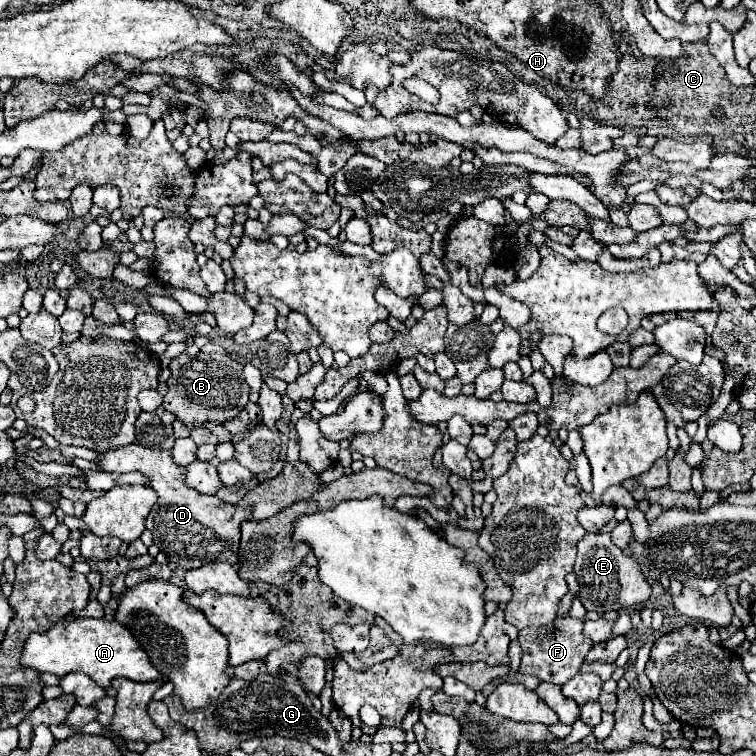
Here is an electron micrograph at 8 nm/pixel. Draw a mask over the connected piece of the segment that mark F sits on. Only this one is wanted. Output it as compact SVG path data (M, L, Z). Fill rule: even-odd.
M558 617L554 623L544 627L522 629L518 641L522 641L520 645L524 649L522 665L518 671L558 685L566 683L568 677L574 677L578 673L578 667L582 665L586 653L592 649L592 641L582 635L582 621L572 617Z

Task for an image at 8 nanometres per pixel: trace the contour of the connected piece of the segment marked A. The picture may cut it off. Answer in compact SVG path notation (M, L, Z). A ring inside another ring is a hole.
M88 617L64 619L44 633L32 633L24 643L20 665L22 669L52 673L56 677L64 677L68 673L84 673L104 689L110 687L114 677L126 677L132 681L160 679L160 673L126 627L114 621L110 623L104 619Z

